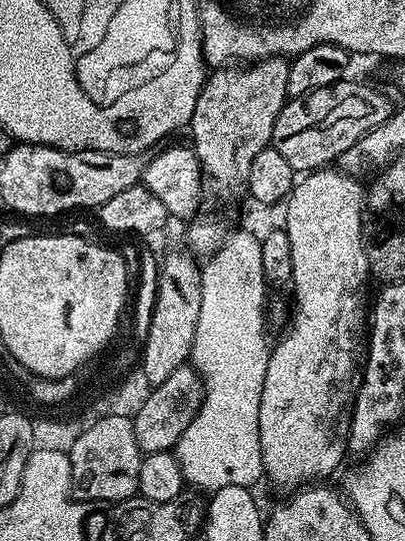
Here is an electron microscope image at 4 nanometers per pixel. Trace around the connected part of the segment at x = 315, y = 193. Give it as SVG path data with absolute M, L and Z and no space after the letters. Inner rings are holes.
M337 168L304 175L284 203L285 235L291 240L293 265L293 323L269 351L263 396L259 400L259 465L277 486L304 488L325 480L341 466L349 450L349 422L357 389L361 387L367 353L367 310L361 307L361 289L367 279L367 242L361 239L361 209L367 206L362 183Z

